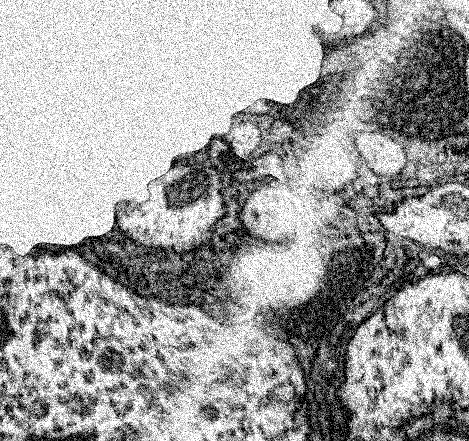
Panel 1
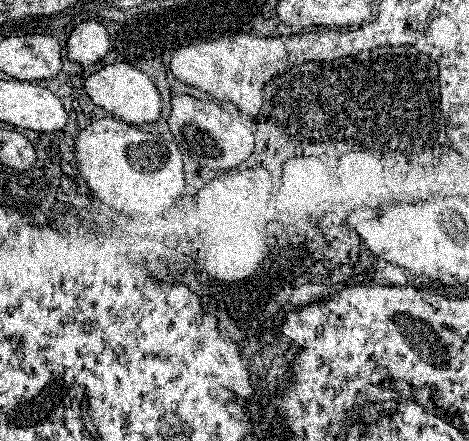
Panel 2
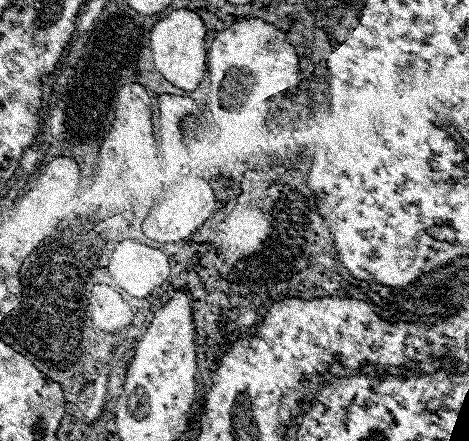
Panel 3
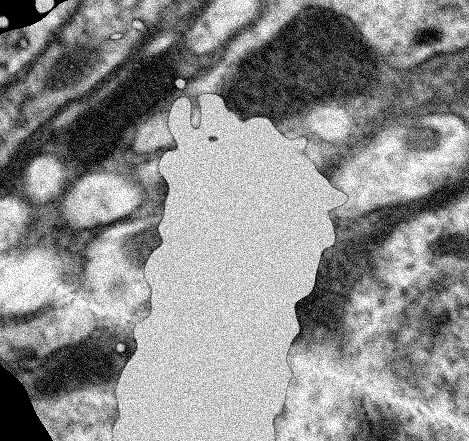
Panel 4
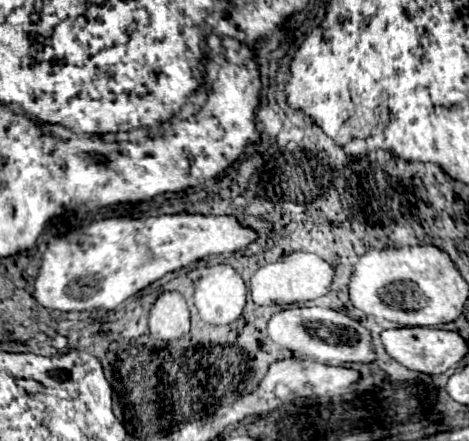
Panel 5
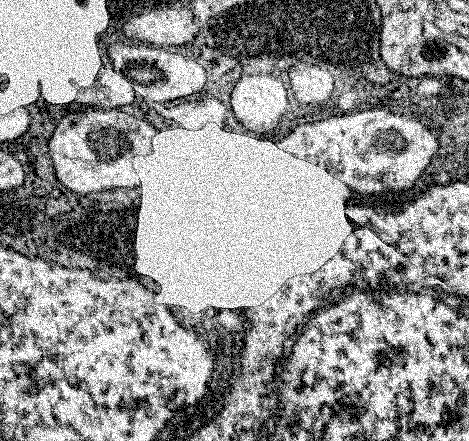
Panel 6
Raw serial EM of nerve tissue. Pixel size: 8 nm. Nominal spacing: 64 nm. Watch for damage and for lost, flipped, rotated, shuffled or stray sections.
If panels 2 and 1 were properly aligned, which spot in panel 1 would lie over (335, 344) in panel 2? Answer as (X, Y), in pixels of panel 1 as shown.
(389, 350)

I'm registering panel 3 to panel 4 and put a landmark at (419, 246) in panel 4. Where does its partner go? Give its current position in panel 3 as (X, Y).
(238, 381)

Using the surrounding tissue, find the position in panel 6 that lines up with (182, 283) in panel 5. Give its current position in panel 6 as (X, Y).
(304, 115)

